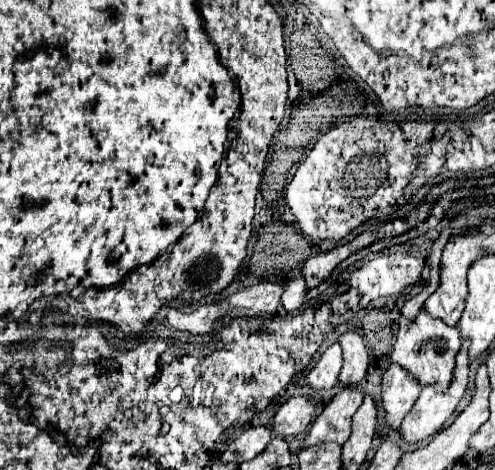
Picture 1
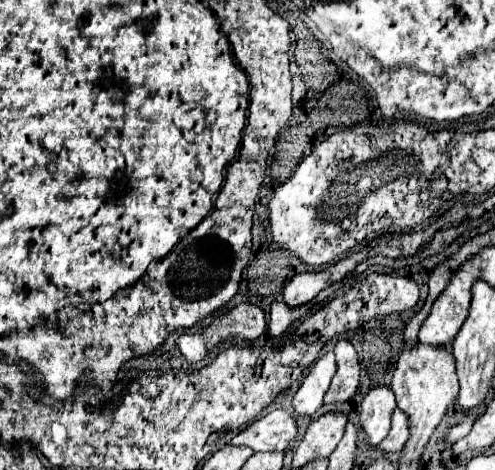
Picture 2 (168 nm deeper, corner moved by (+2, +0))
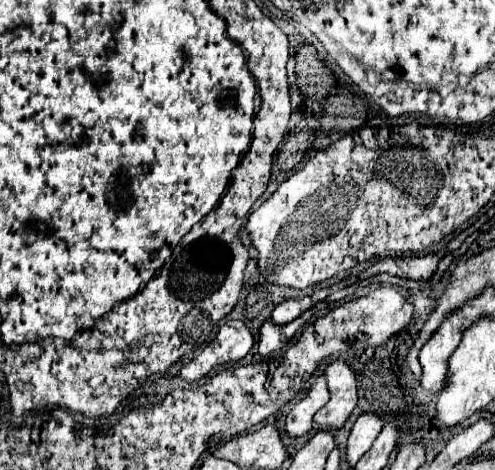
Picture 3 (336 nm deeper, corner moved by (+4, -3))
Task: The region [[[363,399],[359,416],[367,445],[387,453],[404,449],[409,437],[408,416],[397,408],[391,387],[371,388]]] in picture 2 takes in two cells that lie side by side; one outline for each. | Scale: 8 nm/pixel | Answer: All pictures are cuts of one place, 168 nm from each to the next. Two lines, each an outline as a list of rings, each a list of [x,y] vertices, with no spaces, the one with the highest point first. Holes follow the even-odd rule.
[[[386,386],[371,388],[359,406],[360,424],[368,446],[380,444],[391,429],[392,412],[397,408],[393,391]]]
[[[395,408],[395,411],[392,412],[389,434],[384,437],[380,444],[376,445],[376,448],[387,453],[400,452],[401,449],[404,449],[408,437],[408,416],[401,412],[400,408]]]

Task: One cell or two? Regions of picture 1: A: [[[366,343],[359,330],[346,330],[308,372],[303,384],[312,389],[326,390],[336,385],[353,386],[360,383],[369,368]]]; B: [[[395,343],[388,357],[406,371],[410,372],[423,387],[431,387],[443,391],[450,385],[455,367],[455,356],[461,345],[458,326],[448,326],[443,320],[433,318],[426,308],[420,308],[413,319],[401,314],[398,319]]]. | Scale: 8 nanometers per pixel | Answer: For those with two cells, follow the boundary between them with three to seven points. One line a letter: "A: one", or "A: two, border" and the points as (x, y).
A: two, border (337, 342), (342, 351), (342, 364), (337, 375), (338, 384)
B: one

